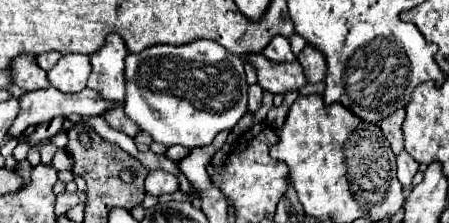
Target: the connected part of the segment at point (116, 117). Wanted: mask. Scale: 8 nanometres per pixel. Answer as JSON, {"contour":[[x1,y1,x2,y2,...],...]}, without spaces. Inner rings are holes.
{"contour":[[115,106,115,108,111,108,111,110,105,110,105,114,101,114,101,116,105,118,105,122,107,122,111,128,115,128,115,130,119,130,119,132,131,136,131,138,139,132,139,130,133,126,133,122,129,122,129,118,125,118,123,106]]}

